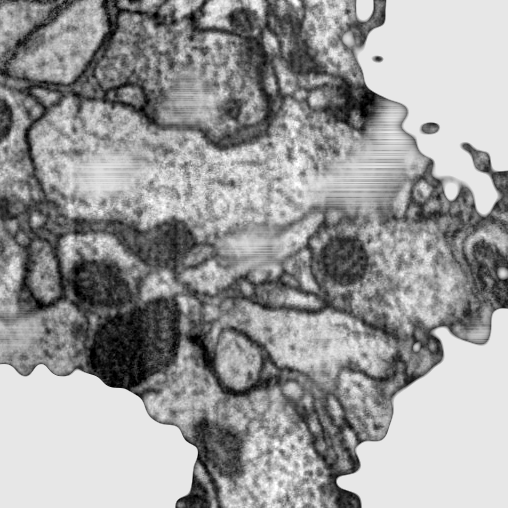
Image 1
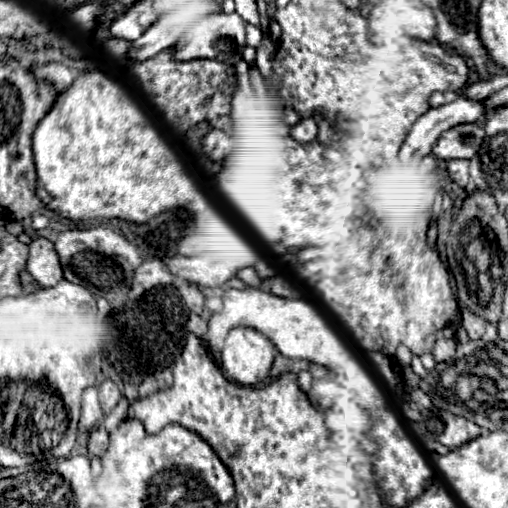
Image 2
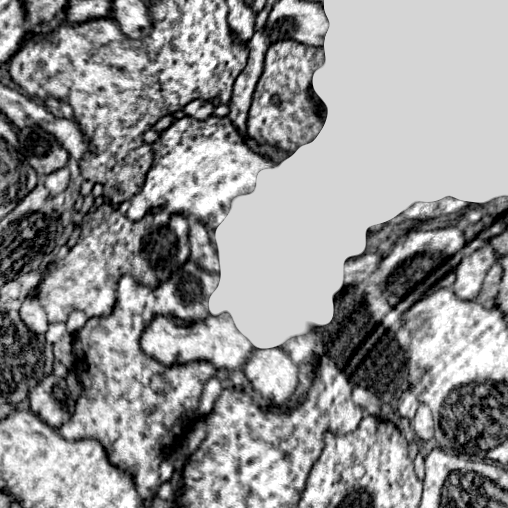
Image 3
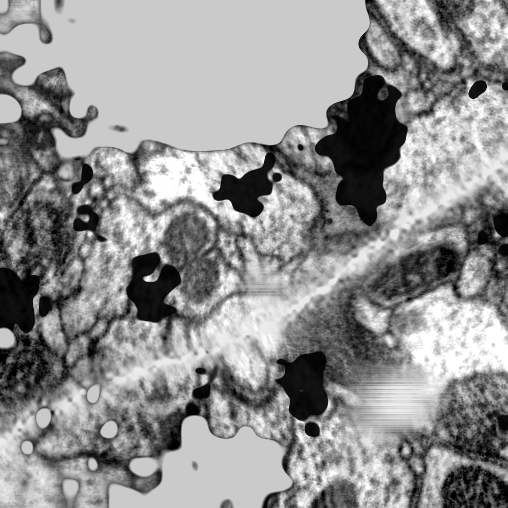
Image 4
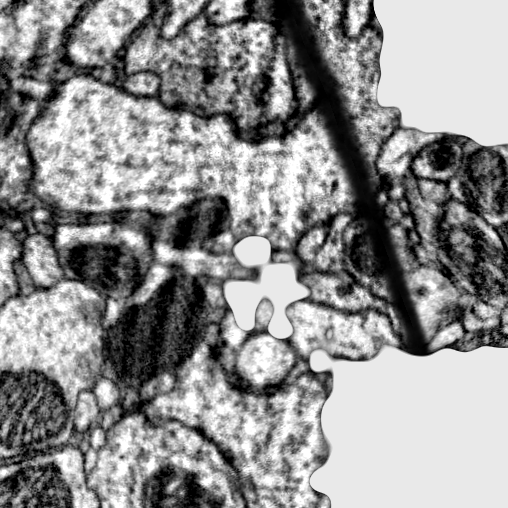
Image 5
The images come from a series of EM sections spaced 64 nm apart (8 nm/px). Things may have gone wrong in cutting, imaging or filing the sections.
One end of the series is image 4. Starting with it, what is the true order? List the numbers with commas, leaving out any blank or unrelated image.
4, 3, 5, 2, 1

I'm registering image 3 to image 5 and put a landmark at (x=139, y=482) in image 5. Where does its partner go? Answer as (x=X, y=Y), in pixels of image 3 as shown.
(x=381, y=489)

